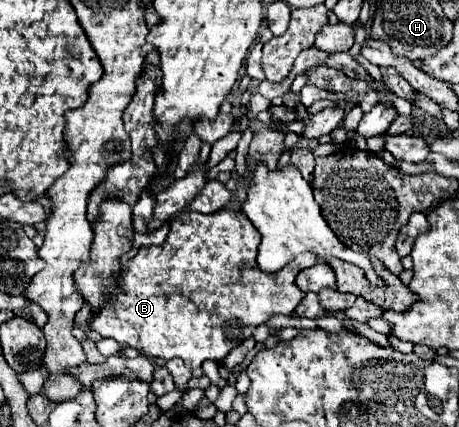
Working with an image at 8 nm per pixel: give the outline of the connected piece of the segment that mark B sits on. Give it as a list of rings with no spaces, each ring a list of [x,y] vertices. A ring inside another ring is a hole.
[[[221,209],[221,211],[215,211],[211,215],[203,215],[203,213],[195,213],[195,211],[181,211],[179,215],[175,215],[171,219],[171,227],[169,227],[169,235],[165,239],[163,245],[159,247],[141,247],[139,253],[127,261],[123,273],[119,275],[117,283],[113,283],[111,287],[111,293],[109,293],[109,299],[105,301],[105,305],[95,311],[91,315],[91,329],[97,331],[99,335],[103,337],[113,337],[117,343],[125,343],[129,347],[137,347],[139,351],[143,351],[145,355],[149,357],[161,357],[161,359],[173,359],[173,357],[181,357],[185,361],[185,365],[189,369],[195,369],[199,367],[205,359],[211,359],[211,361],[223,361],[225,355],[229,351],[233,351],[239,343],[243,343],[247,337],[251,337],[253,329],[261,323],[265,323],[271,315],[277,315],[277,313],[283,313],[283,315],[291,315],[295,311],[295,307],[299,305],[299,301],[305,297],[305,293],[295,285],[295,277],[301,269],[307,269],[307,267],[313,267],[319,259],[315,253],[301,253],[295,261],[291,261],[289,265],[285,265],[281,271],[277,273],[267,273],[267,271],[261,271],[257,267],[258,246],[260,244],[261,235],[253,225],[251,221],[241,213],[241,211],[229,211],[229,209]]]

